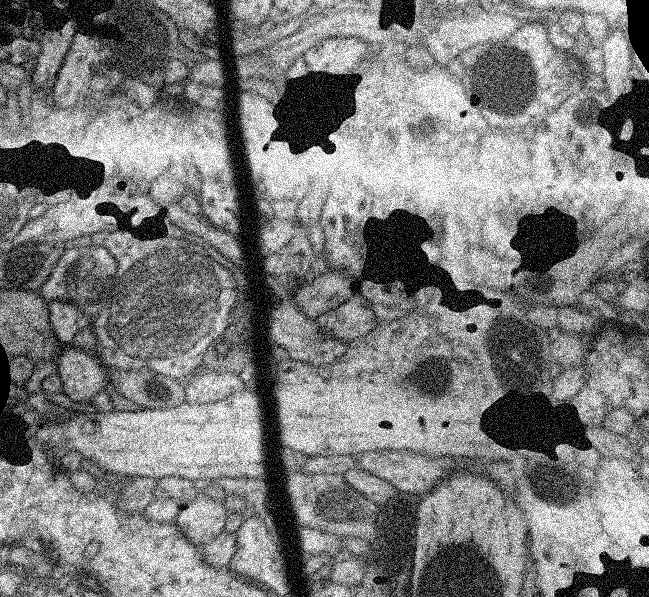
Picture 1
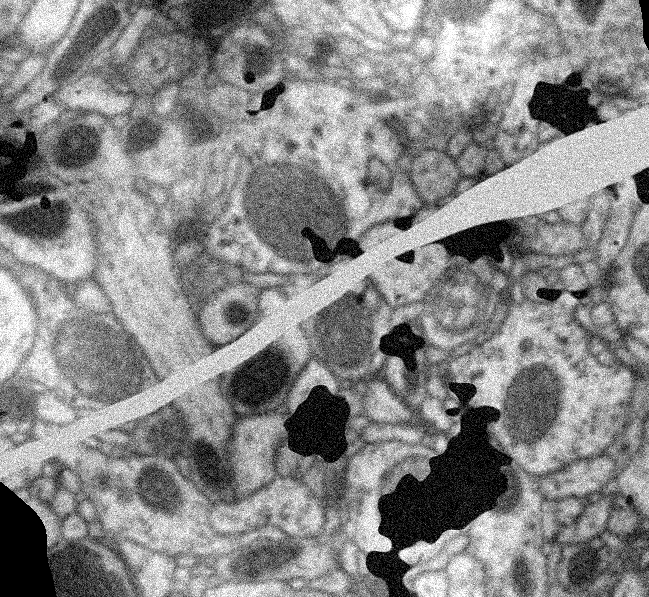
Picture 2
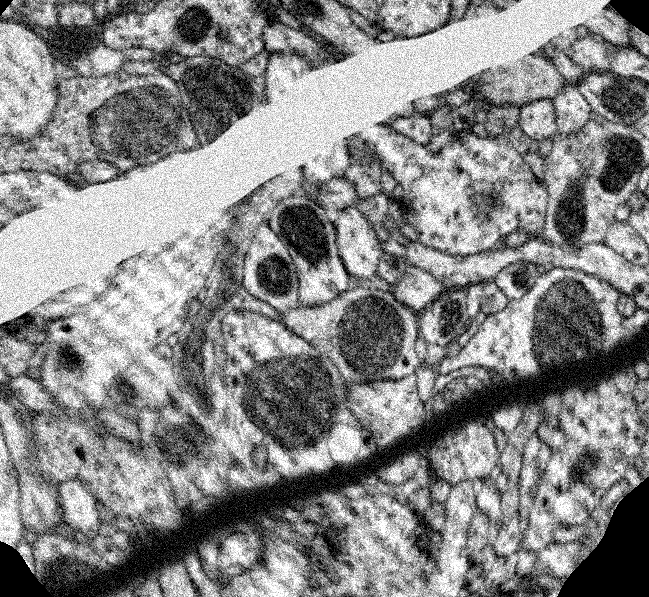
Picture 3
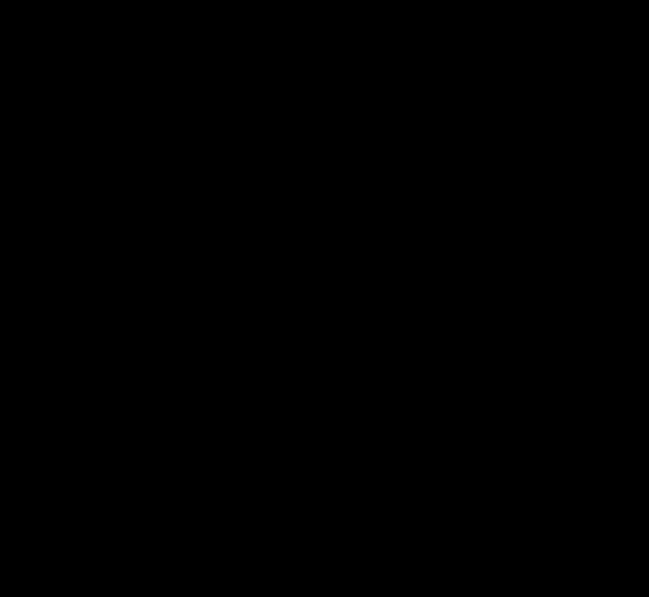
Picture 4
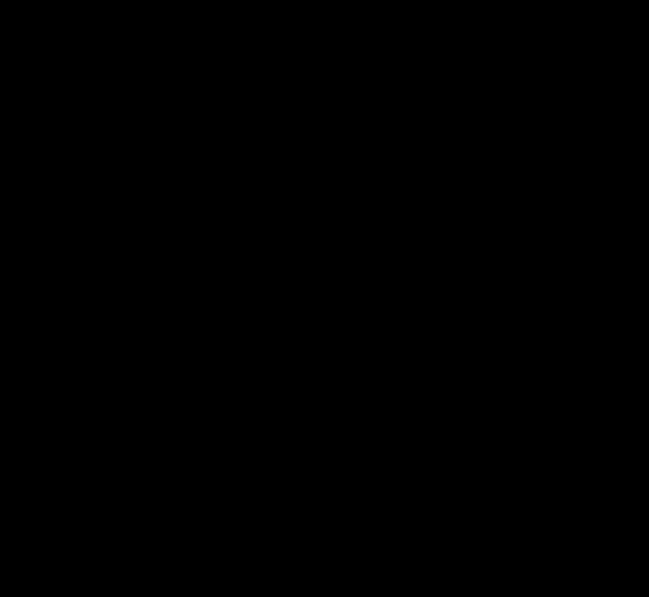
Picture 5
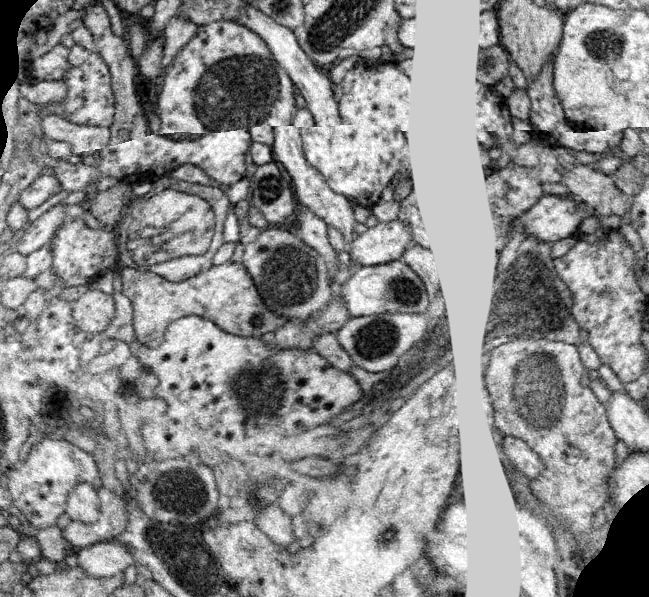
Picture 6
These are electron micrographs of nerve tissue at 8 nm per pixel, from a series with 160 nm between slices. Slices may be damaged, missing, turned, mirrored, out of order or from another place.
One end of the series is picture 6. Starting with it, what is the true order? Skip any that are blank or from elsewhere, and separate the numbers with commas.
6, 3, 2, 1

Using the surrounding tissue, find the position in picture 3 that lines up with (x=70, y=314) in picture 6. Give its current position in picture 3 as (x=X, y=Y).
(x=406, y=484)

